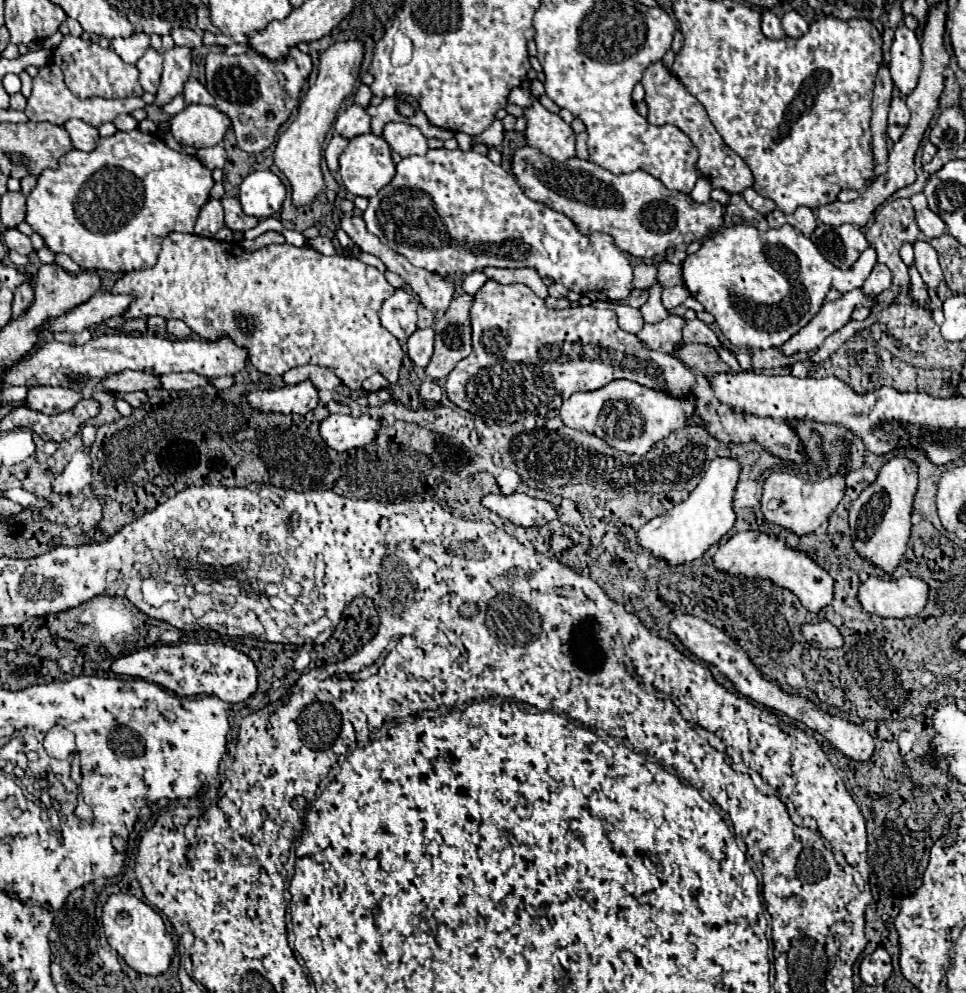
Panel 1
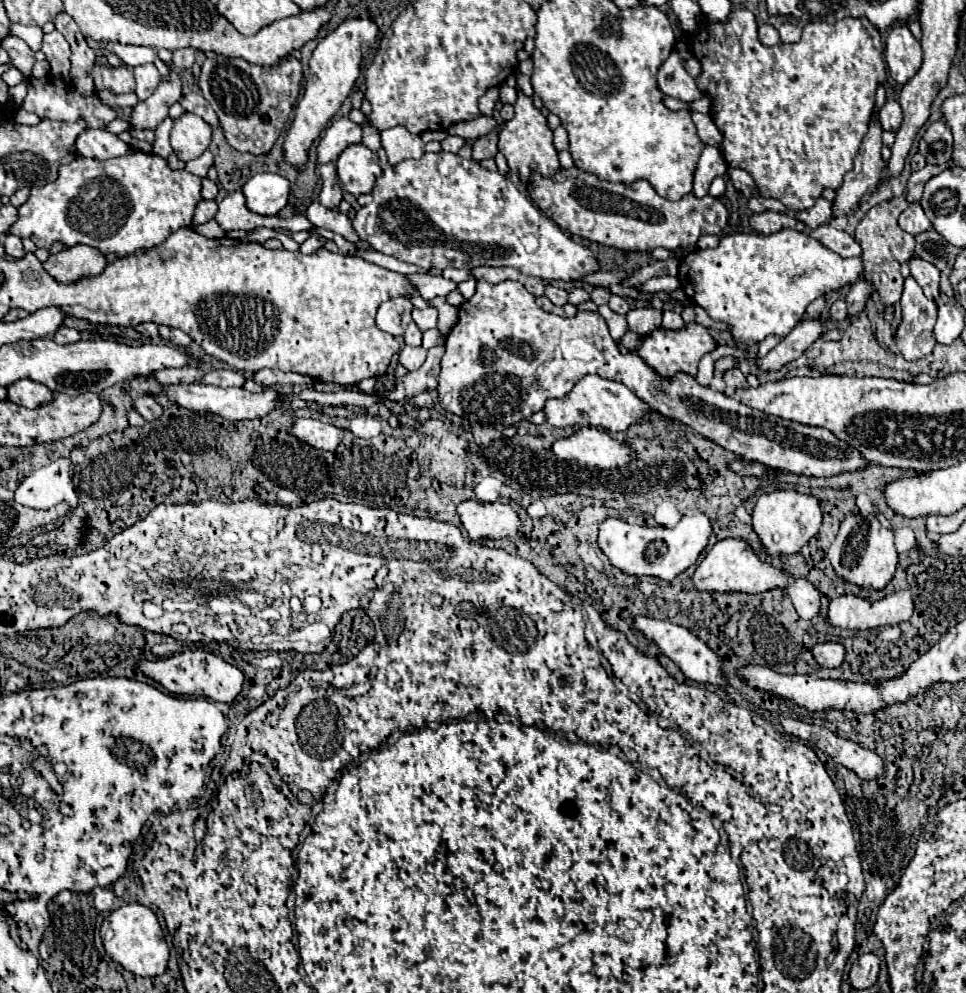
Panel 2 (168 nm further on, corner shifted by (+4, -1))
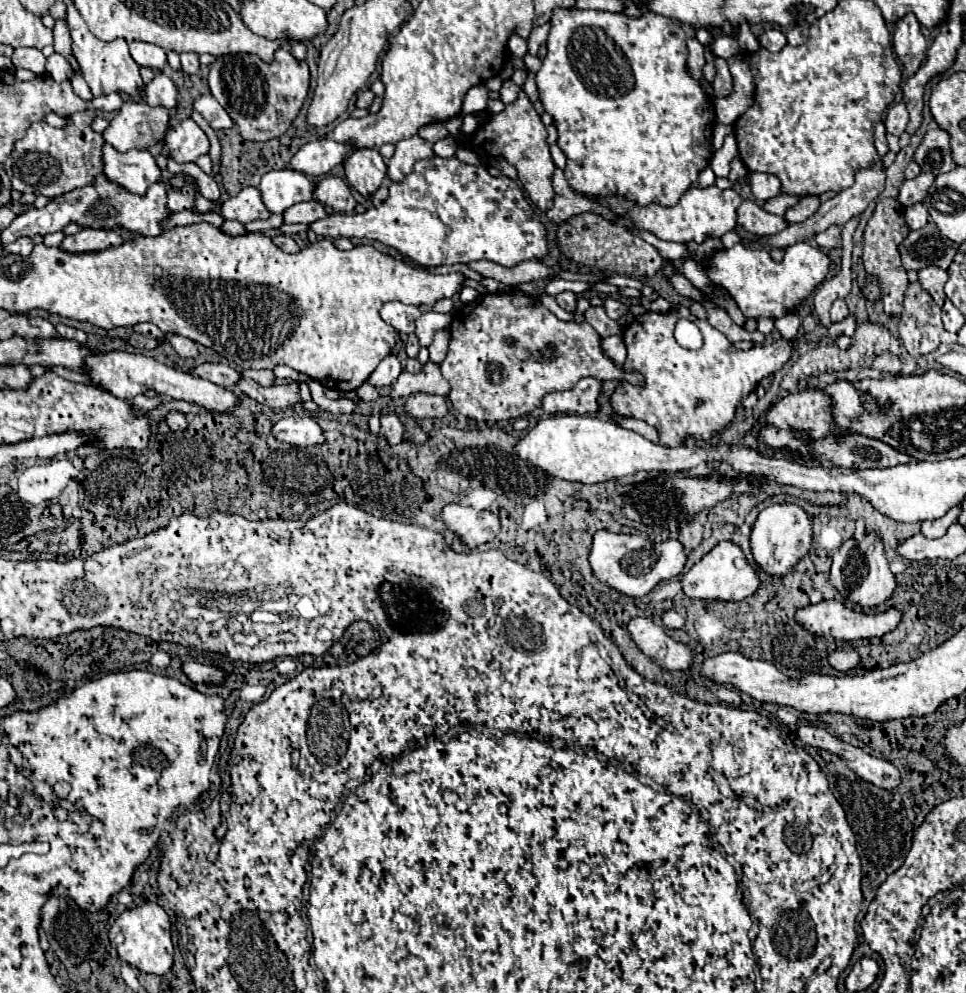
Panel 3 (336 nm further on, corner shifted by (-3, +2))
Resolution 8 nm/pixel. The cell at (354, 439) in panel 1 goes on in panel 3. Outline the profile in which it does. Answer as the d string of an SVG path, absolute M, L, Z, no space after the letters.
M291 415L283 417L273 423L271 433L277 441L297 445L297 447L309 447L309 445L319 445L325 441L321 427L317 421L309 415Z

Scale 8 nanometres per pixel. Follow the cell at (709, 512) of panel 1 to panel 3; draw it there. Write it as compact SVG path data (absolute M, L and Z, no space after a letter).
M597 531L593 535L593 545L589 553L589 565L593 569L593 575L607 587L627 597L643 597L657 583L673 579L675 575L681 573L685 559L687 553L683 551L683 545L675 539L653 543L639 535L623 535L611 531Z

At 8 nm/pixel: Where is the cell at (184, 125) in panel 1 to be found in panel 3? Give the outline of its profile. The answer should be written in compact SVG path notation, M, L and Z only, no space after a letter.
M183 119L165 135L169 155L177 163L195 163L209 151L209 139L193 119Z

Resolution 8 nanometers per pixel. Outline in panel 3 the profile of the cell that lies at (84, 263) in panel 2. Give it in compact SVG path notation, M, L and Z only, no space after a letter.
M83 227L75 235L67 235L61 243L63 249L71 253L83 253L83 251L95 251L95 249L107 249L111 245L121 245L123 237L115 229L91 229Z

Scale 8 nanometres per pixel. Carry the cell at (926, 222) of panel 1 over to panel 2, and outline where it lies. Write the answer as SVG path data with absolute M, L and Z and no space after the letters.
M912 202L902 214L900 214L900 228L906 230L908 234L916 236L920 232L926 232L932 228L930 220L926 218L926 214L922 212L920 204L918 202Z

